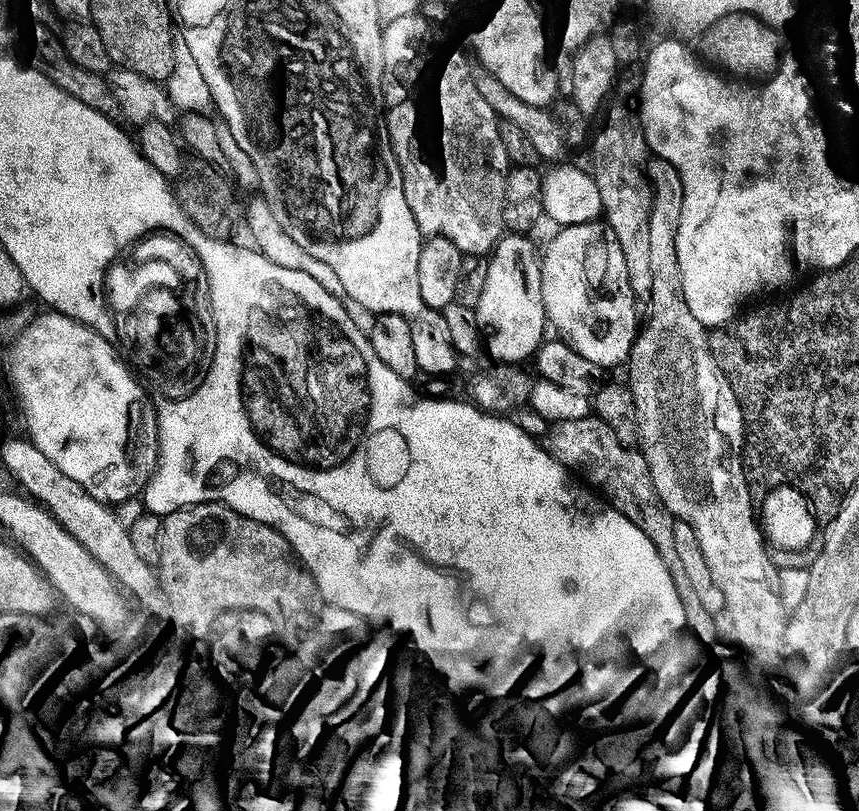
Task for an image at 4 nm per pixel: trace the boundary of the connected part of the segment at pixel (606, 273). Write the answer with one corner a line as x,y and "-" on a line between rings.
597,222
595,224
583,224
582,226
570,226
569,228
561,228
555,233
557,236
548,244
548,252
542,256
542,298
546,306
546,314
548,315
549,325
560,331
559,339
563,343
568,344
577,352
582,354
582,358
594,362
600,368
611,370
625,363
632,354
632,347
636,345
638,335
638,324
636,328
636,308
638,309
638,301
636,295
632,293
630,286
630,274
626,274
626,257
622,255
622,246
618,246
618,238
614,238
614,230
610,230
607,222

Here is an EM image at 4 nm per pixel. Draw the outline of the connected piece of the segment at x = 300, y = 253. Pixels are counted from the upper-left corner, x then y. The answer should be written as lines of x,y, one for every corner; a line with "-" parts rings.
256,198
249,202
248,228
252,231
253,242
251,241
251,243
254,245
255,251
261,252
267,260
274,262
274,266
282,266
282,270
298,270
302,274
310,274
310,278
314,278
314,282
318,282
318,286
322,286
322,290
334,294
334,298
338,298
338,302
342,302
346,314
350,314
354,326
358,326
358,330
371,334
376,325
376,313
366,310
366,306
362,306
355,298
350,298
350,294
346,294
346,286
342,286
342,281
338,279
338,274
334,274
334,270
330,270
330,266
326,266
326,262
318,262
318,258
306,254
306,250
302,250
302,246
298,246
298,242
294,242
294,238
290,238
290,234
286,234
286,230
282,230
278,218
274,218
274,210
270,210
270,206
263,198

